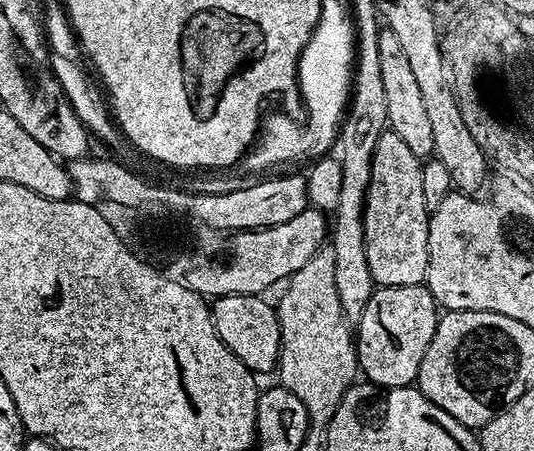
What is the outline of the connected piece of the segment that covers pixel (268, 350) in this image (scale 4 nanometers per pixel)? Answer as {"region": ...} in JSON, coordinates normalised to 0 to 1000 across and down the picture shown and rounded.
{"region":[[[421,654],[401,661],[395,676],[395,703],[403,710],[406,743],[459,805],[459,814],[479,831],[491,831],[517,816],[526,778],[526,725],[517,678],[507,676],[491,656]]]}

